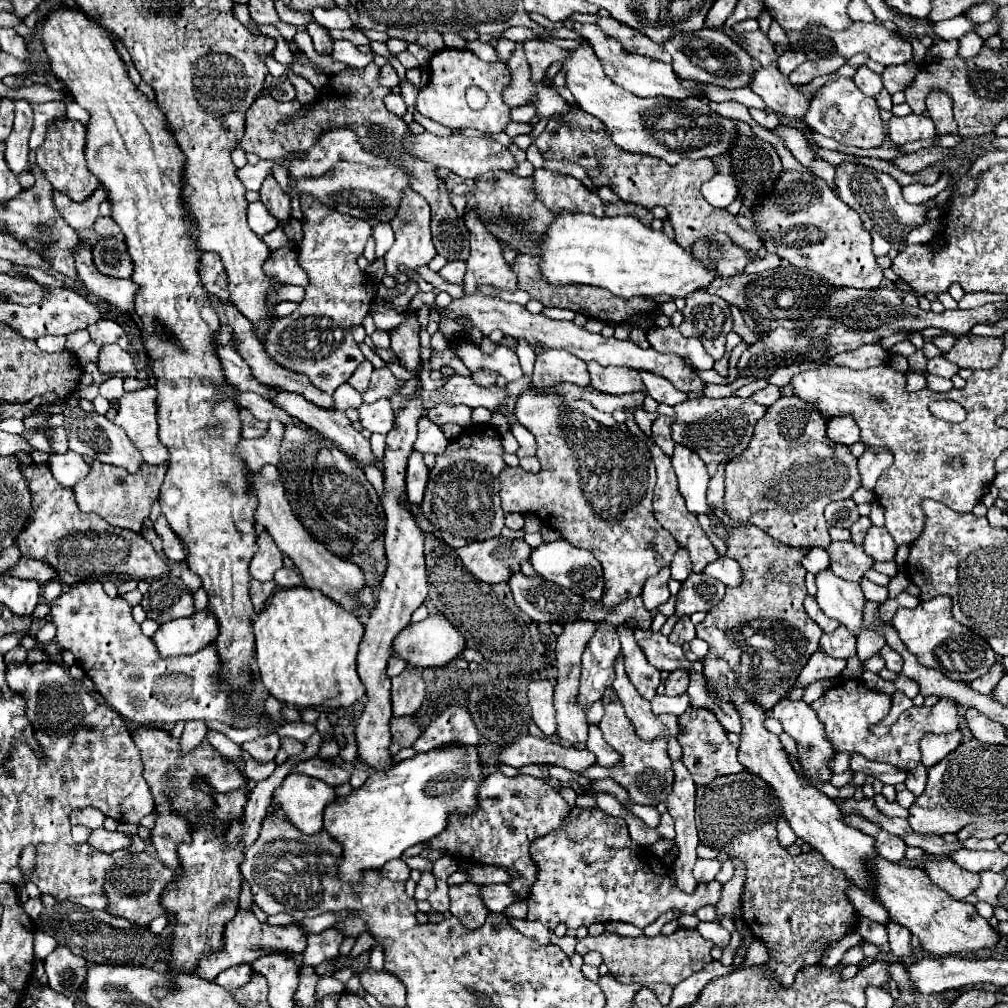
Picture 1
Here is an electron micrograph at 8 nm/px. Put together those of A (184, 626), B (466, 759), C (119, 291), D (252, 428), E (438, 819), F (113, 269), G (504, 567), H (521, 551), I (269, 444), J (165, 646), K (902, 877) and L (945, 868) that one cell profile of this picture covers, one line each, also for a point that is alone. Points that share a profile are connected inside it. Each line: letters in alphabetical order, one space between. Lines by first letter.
A J
B E
C
D
F
G H
I
K
L

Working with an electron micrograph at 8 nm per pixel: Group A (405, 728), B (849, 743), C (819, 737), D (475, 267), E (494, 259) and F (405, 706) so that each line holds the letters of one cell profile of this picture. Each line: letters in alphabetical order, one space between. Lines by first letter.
A
B
C
D E
F

